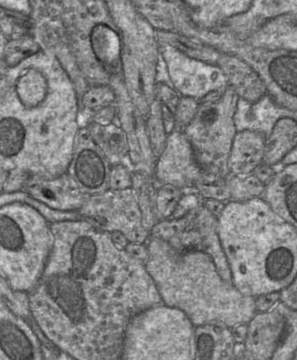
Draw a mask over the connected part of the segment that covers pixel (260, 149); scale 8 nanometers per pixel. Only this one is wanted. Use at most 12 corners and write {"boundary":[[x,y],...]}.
{"boundary":[[237,132],[228,158],[232,175],[262,165],[266,138]]}

